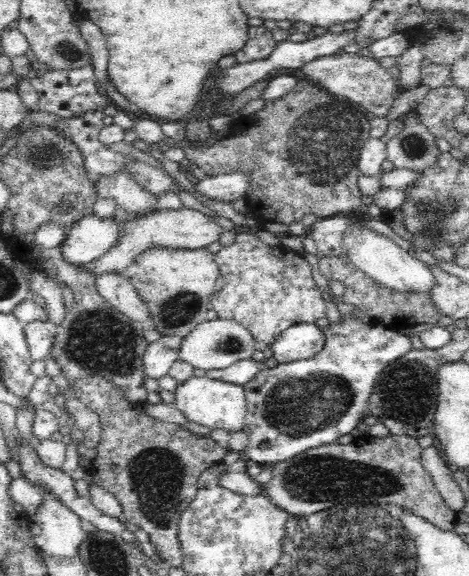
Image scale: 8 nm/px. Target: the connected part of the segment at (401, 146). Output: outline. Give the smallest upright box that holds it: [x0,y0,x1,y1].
[383,110,441,171]

